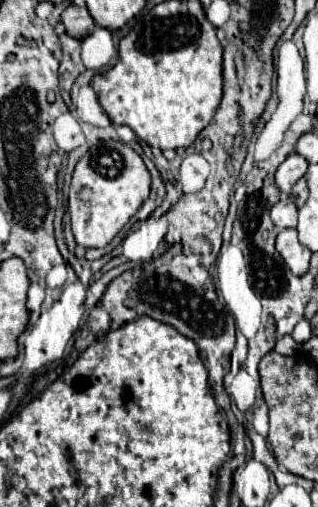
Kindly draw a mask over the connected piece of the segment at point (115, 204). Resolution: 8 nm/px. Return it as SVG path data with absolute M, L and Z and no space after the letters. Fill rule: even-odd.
M100 141L78 161L70 183L68 209L76 243L86 249L106 247L136 215L148 193L150 173L142 157L120 141Z

